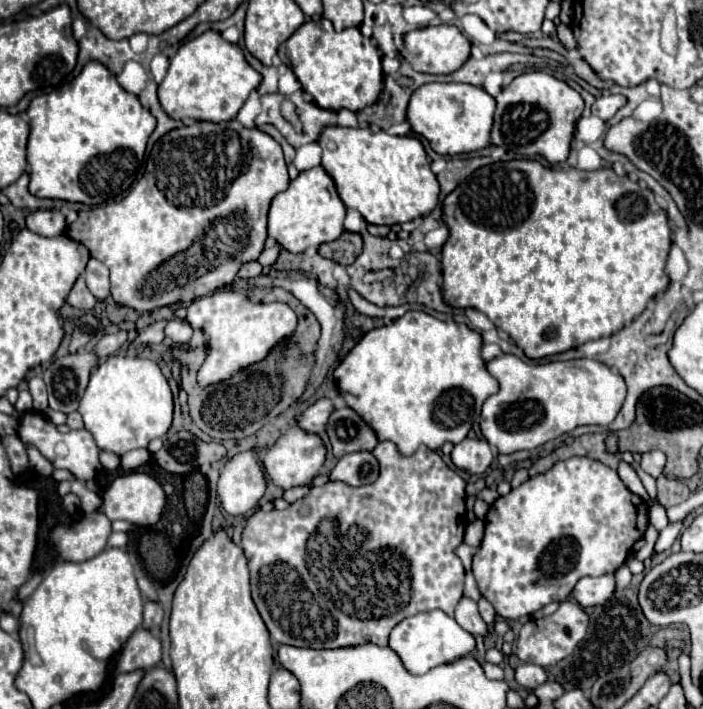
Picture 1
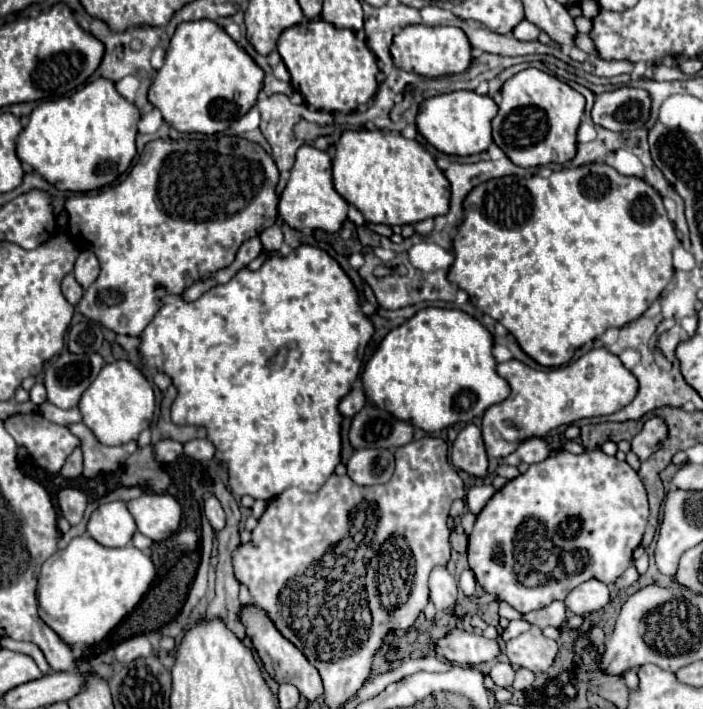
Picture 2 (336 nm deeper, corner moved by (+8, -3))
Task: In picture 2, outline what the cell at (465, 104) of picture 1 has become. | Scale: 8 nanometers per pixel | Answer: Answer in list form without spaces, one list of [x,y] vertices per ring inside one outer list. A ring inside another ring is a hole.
[[[452,91],[444,95],[434,95],[426,99],[422,111],[416,117],[416,127],[420,135],[438,151],[446,155],[474,155],[482,153],[492,143],[490,121],[498,113],[496,103],[488,95],[478,95],[474,91]]]

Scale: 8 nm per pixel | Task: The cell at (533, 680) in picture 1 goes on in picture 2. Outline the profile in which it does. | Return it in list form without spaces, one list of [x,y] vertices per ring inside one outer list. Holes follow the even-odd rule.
[[[502,661],[502,663],[496,663],[496,665],[490,669],[488,675],[492,677],[492,681],[494,681],[498,687],[510,689],[512,683],[514,683],[516,671],[514,671],[514,667],[512,667],[510,663],[504,663],[504,661]]]

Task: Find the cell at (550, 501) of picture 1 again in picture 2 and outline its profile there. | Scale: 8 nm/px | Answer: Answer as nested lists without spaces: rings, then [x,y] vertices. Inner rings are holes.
[[[600,449],[582,455],[562,451],[562,455],[530,465],[526,473],[508,481],[492,495],[478,513],[474,531],[470,533],[468,563],[484,591],[526,615],[548,607],[556,599],[562,601],[574,587],[588,579],[614,583],[632,565],[632,551],[640,545],[646,523],[646,489],[626,461],[620,463]]]

